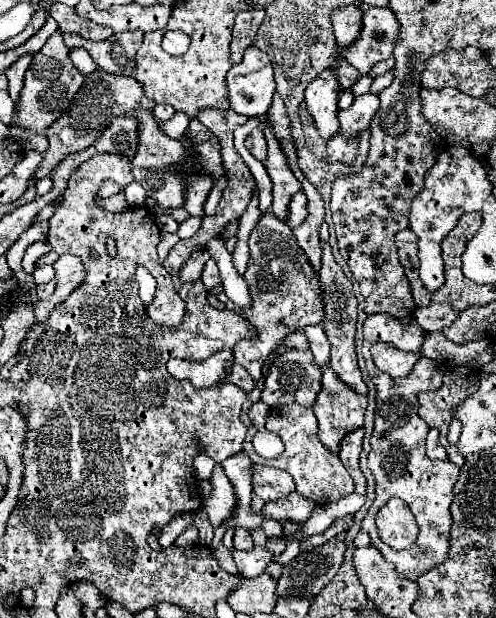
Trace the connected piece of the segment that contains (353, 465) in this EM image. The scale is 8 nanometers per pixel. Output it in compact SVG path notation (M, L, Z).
M358 427L350 433L346 433L340 441L340 461L344 463L344 467L348 467L350 477L354 479L356 485L356 493L364 495L366 493L366 479L358 467L358 455L362 451L362 437L364 437L364 427Z

